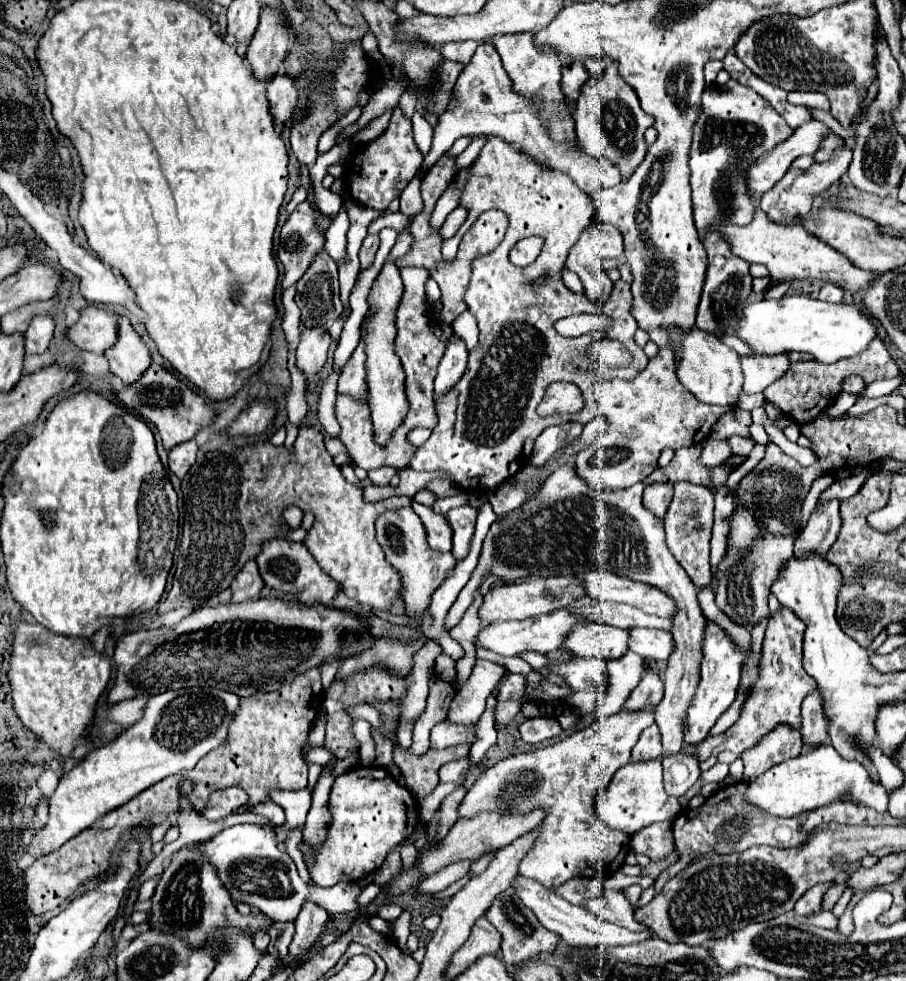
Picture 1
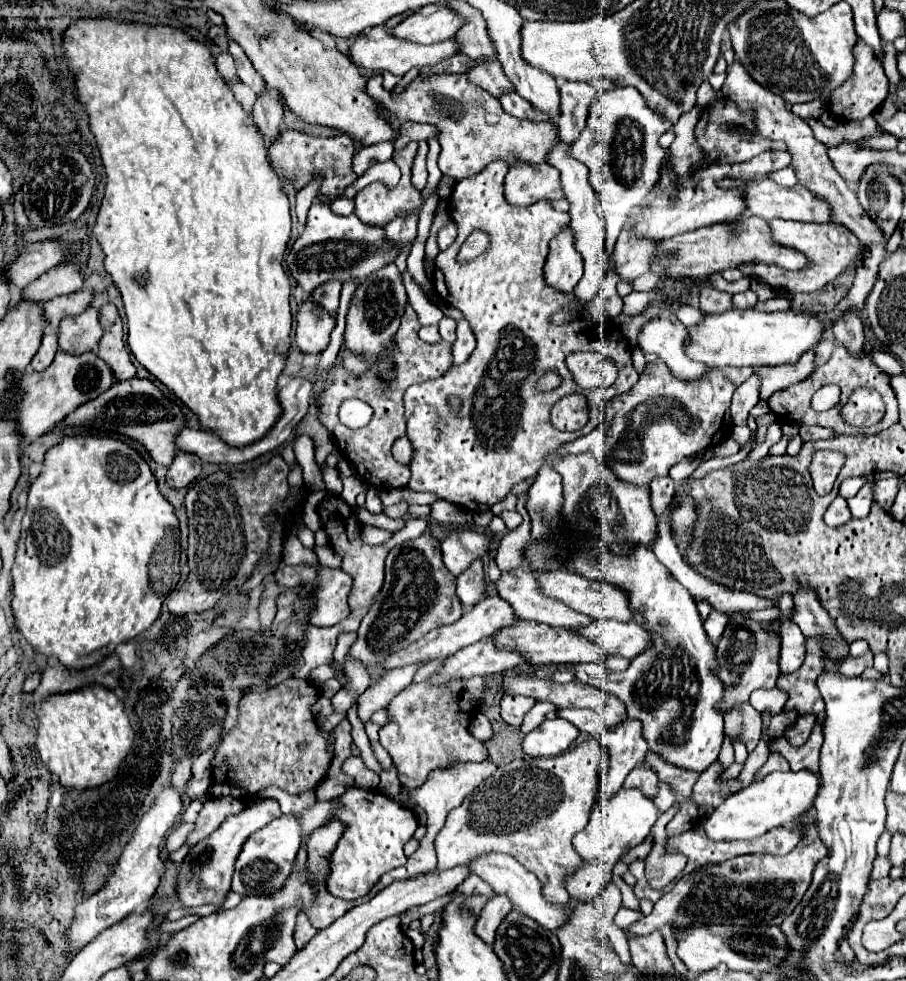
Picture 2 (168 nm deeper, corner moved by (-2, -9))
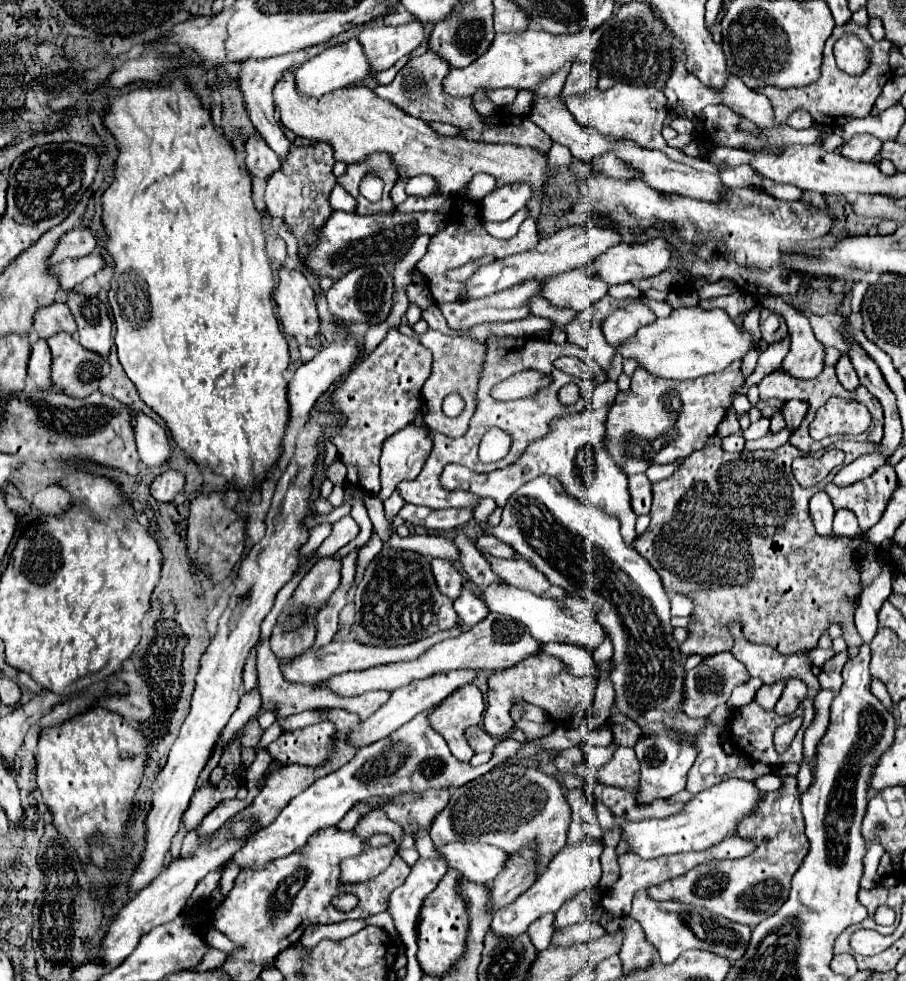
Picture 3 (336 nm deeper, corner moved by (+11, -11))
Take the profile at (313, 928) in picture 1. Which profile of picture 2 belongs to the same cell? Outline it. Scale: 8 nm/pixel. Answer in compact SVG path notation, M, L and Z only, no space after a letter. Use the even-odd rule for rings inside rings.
M332 820L318 828L308 840L308 870L314 880L324 880L328 876L328 856L334 852L344 828L346 826L340 820Z

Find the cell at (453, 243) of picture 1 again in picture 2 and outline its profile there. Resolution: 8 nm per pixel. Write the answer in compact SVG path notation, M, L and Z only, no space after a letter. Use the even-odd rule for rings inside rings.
M496 160L496 162L490 162L480 174L456 182L448 200L448 210L450 210L450 218L458 226L458 236L454 244L446 248L444 252L440 252L434 260L436 262L434 276L432 276L434 292L438 292L442 300L458 308L464 314L464 318L468 318L476 334L478 346L470 354L468 362L456 368L450 368L444 376L436 380L410 386L404 394L408 438L416 452L410 466L412 478L410 478L408 488L414 492L430 492L440 500L448 500L472 512L490 510L496 502L506 498L506 494L512 490L516 482L528 476L534 476L538 468L544 464L544 458L548 454L556 452L560 446L594 430L598 424L598 404L608 402L610 398L628 392L638 380L638 372L634 370L632 360L630 360L628 344L622 332L610 320L592 322L582 308L572 322L562 324L562 326L550 324L550 316L558 308L570 306L574 302L572 294L560 294L552 290L542 278L542 268L548 256L548 242L562 230L564 224L570 222L570 214L556 212L554 208L550 208L548 200L540 200L538 204L524 206L524 208L510 206L504 198L506 172L508 172L506 164L502 160ZM472 228L484 228L484 232L490 236L490 246L486 248L484 254L476 256L474 260L458 262L458 250L464 244L464 240L472 234ZM572 352L600 352L600 354L606 354L606 358L612 358L612 362L618 366L618 380L614 382L614 386L604 388L600 396L594 390L582 390L574 382L570 370L566 368L566 356ZM544 370L556 370L564 378L562 386L556 388L554 392L544 394L536 390L536 380L540 378ZM572 392L582 392L588 396L590 420L578 432L560 432L550 424L550 408L562 396L572 394ZM452 394L462 398L462 408L460 408L458 418L448 408L446 398Z

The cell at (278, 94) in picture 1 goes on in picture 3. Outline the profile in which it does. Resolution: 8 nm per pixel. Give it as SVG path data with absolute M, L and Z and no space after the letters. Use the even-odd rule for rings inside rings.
M313 142L311 146L303 148L291 146L281 168L275 170L267 180L265 204L269 214L277 220L285 220L291 226L293 234L307 244L313 244L317 240L313 230L319 228L333 212L329 206L329 194L337 184L333 164L333 148L327 142Z

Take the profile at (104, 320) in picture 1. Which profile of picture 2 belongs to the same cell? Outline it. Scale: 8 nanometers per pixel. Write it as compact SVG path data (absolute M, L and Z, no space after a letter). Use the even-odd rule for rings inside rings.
M92 306L74 318L64 318L58 326L58 344L68 354L92 350L100 338L102 328L98 324L98 310Z

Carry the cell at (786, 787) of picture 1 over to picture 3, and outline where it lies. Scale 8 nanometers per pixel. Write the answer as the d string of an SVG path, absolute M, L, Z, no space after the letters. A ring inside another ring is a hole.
M731 778L693 796L685 804L683 812L675 816L663 820L641 820L641 822L623 824L623 834L627 836L631 850L637 852L639 856L645 856L645 860L663 854L705 850L719 844L719 840L735 836L741 820L751 816L761 800L763 800L763 792L753 782Z

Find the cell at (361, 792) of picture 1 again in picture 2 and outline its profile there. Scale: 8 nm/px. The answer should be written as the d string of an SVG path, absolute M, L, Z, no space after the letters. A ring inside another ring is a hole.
M350 788L346 794L340 796L340 802L344 804L338 810L336 818L348 826L336 846L336 852L332 854L328 892L344 900L356 900L366 896L382 874L390 872L392 868L404 866L406 856L402 848L416 832L418 822L412 810L398 806L396 802L388 800L384 794L374 790Z

